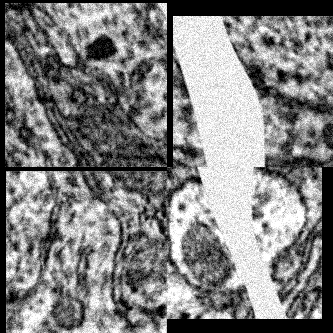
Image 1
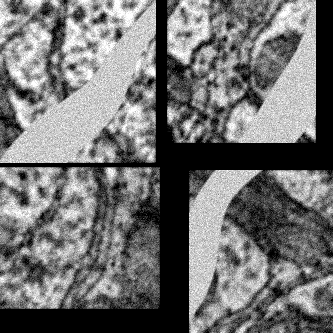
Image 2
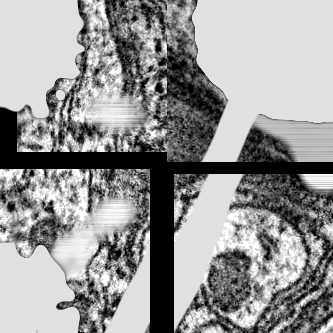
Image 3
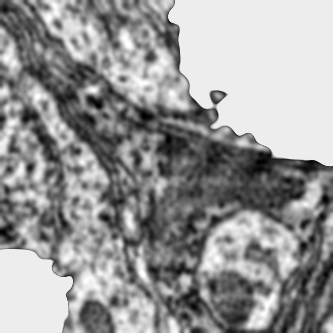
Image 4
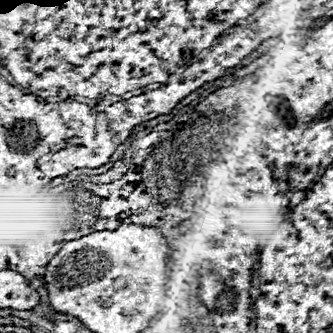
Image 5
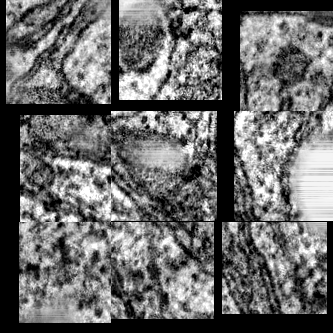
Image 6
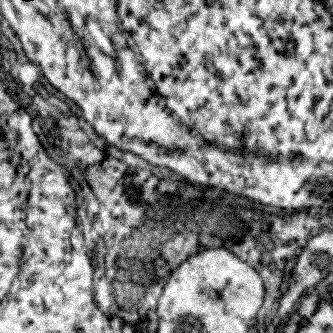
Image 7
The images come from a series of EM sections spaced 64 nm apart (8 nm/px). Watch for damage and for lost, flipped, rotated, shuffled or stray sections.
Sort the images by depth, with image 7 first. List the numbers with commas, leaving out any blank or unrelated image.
7, 4, 3, 2, 6, 1, 5

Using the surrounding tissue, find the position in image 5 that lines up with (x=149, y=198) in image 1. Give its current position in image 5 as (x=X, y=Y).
(x=139, y=188)

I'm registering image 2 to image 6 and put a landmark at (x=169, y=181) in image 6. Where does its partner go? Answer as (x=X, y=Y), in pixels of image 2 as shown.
(x=143, y=246)

